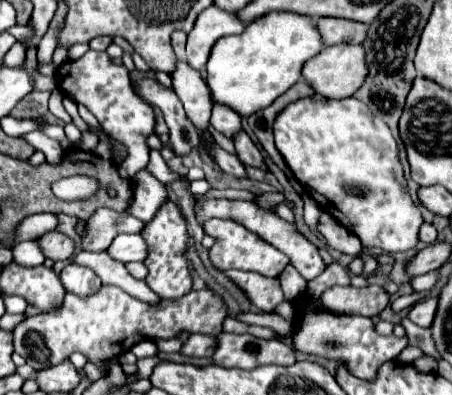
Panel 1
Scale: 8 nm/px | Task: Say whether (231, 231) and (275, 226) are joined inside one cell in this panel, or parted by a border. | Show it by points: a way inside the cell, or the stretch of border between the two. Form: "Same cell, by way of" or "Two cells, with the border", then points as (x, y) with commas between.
Two cells, with the border (206, 220), (214, 217), (234, 220), (284, 253)

